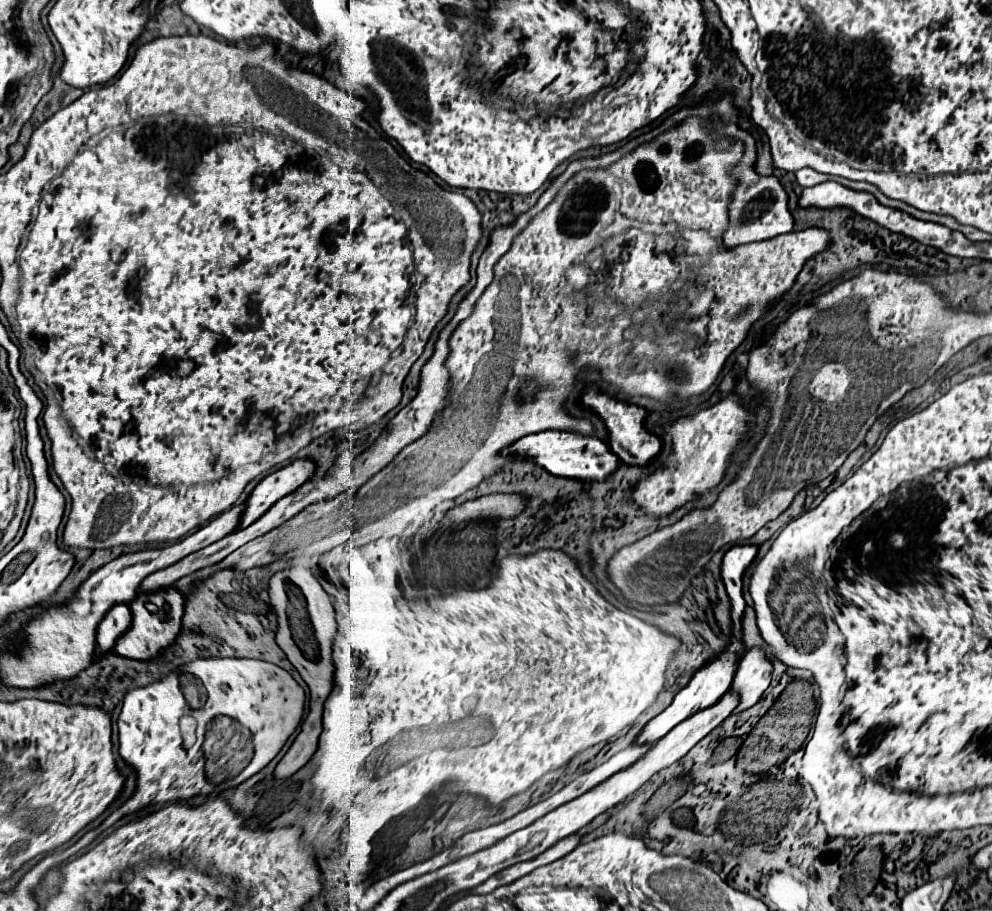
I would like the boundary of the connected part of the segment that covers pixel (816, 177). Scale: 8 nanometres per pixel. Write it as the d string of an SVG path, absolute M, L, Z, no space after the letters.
M802 168L802 170L798 170L796 172L796 182L800 184L800 186L816 186L816 184L820 184L820 182L824 182L824 180L844 180L844 178L840 178L840 176L830 176L830 174L822 174L822 172L816 172L814 168Z

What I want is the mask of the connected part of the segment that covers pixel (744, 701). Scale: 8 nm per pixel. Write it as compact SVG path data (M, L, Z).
M760 648L748 650L738 662L732 686L728 690L734 696L738 696L738 706L732 714L740 714L742 710L754 706L762 698L764 690L770 686L770 676L772 676L772 664L764 656L764 650Z

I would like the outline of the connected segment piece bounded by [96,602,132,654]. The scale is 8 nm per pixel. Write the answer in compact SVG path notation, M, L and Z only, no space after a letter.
M124 602L114 604L114 606L106 612L106 616L104 616L104 620L100 622L98 632L96 632L96 634L98 634L98 636L96 636L96 642L98 642L96 654L100 654L100 650L108 650L108 646L114 646L116 638L118 638L120 634L124 634L124 630L128 630L130 618L132 618L130 608L128 608L128 604L124 604Z

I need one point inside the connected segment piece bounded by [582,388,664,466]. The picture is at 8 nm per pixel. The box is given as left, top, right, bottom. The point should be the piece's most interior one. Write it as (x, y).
(631, 442)

